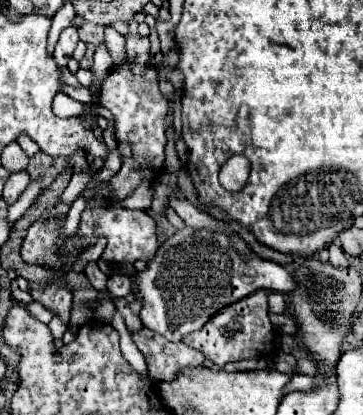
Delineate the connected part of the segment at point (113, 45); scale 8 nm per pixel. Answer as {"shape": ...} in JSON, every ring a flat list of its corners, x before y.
{"shape":[[111,26,105,28,105,44,107,44,107,50,113,56,115,64,123,64,125,58,127,58,127,54,125,54,125,38]]}

